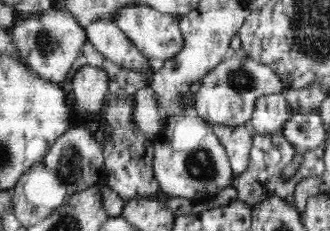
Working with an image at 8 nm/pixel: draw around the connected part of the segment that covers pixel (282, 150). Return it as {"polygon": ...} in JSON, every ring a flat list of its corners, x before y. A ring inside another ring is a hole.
{"polygon":[[255,133,251,155,249,156,251,165,244,173,235,174,235,179,231,185,239,190,239,201,248,204,250,209,256,204,260,204,262,201,272,197,292,199,294,204,294,185,298,185,300,181,294,181,294,177,292,177,290,181,285,183,282,171,291,165,291,162,296,158,296,153,295,146,280,134,264,136]]}

